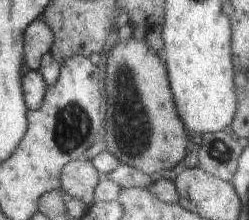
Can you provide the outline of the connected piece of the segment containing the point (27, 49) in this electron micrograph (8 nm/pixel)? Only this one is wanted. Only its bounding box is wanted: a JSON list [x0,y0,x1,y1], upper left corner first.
[22,19,54,71]

